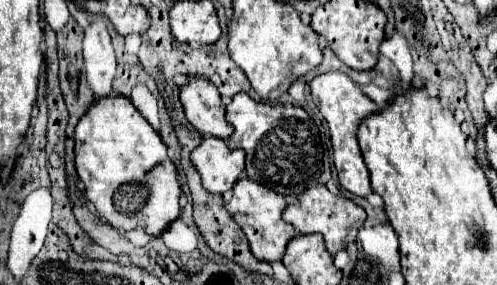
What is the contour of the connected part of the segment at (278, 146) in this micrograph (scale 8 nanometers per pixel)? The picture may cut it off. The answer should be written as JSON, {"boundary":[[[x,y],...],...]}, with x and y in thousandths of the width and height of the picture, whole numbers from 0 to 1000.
{"boundary":[[[479,326],[471,333],[467,361],[455,375],[455,425],[471,446],[471,467],[455,488],[455,502],[467,523],[495,530],[495,614],[503,628],[551,663],[563,684],[604,684],[612,663],[640,642],[640,621],[648,607],[644,467],[632,418],[608,375],[592,361],[567,361],[567,368],[519,361],[495,326]]]}

